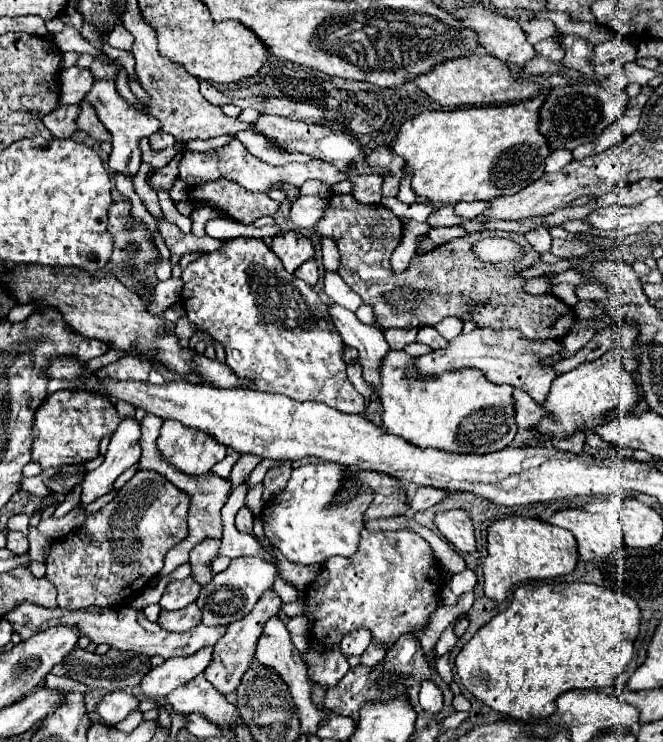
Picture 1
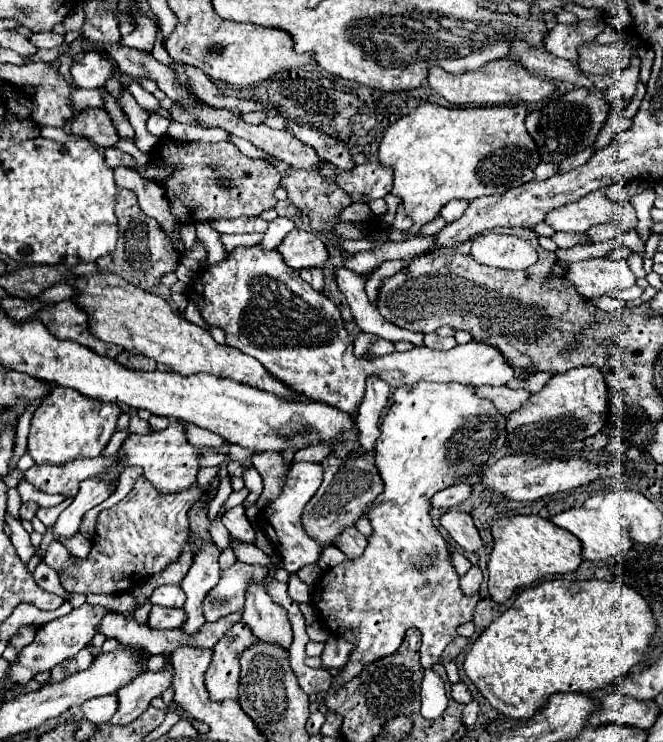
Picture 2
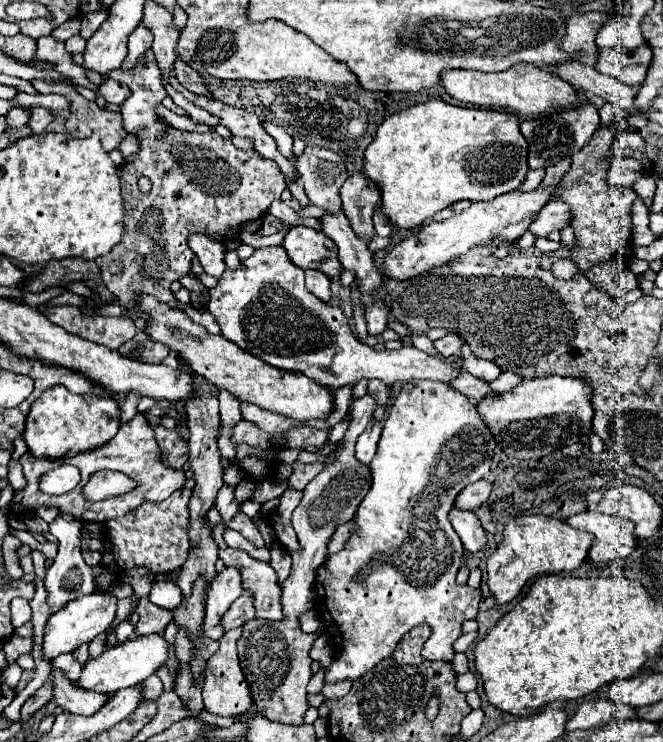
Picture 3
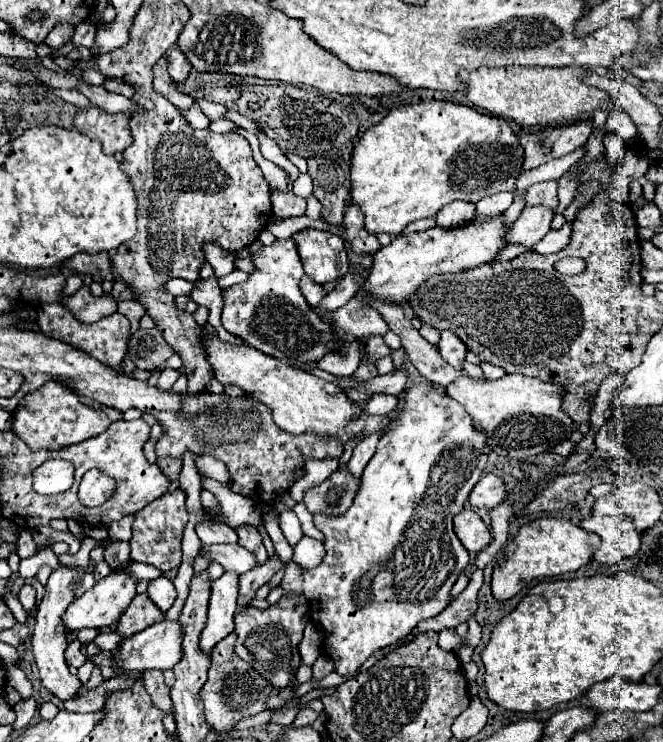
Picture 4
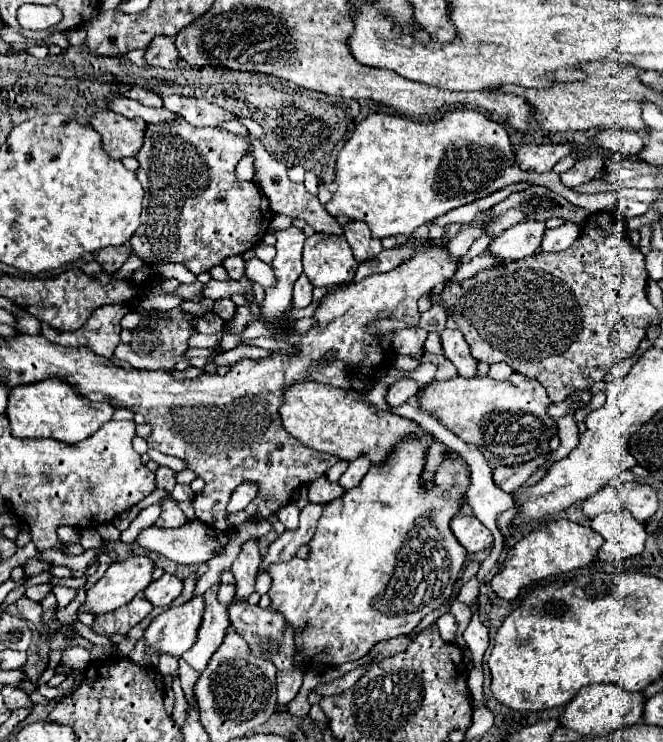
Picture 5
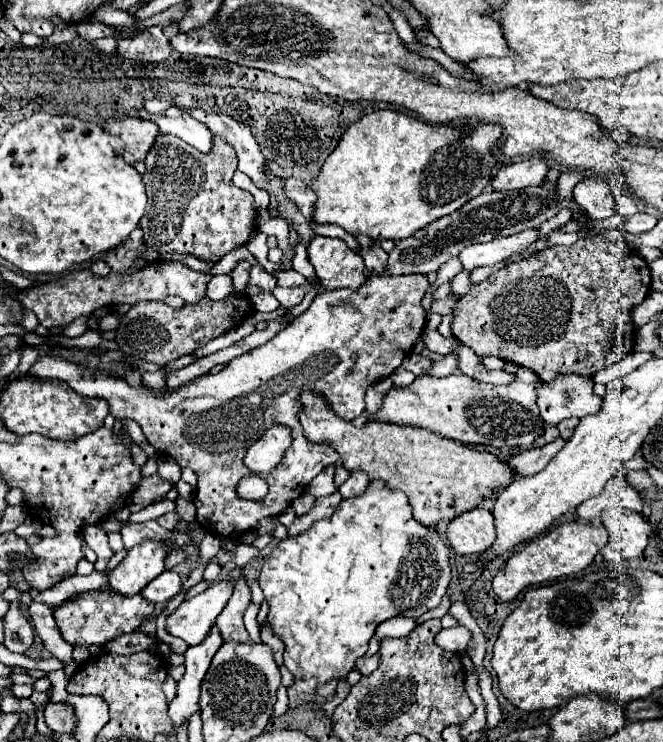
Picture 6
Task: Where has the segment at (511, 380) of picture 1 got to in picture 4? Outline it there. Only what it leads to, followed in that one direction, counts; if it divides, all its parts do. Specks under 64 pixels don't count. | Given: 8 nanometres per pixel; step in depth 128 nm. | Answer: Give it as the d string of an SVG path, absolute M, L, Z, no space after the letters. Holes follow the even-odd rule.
M276 240L272 246L264 246L252 256L256 270L248 282L226 288L222 326L240 336L248 346L274 356L278 360L294 360L302 364L314 364L326 352L340 346L338 336L330 332L330 326L306 304L298 282L302 272L302 260L296 252L294 240ZM482 362L480 368L482 368L486 380L498 380L498 378L502 378L506 374L500 366L494 366L494 364L488 364L488 362Z

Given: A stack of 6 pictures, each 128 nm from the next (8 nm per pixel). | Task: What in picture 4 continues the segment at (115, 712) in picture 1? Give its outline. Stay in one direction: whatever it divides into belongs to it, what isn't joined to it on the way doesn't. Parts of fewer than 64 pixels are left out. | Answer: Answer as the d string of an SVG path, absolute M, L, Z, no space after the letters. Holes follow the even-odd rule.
M58 568L50 574L48 584L46 584L46 594L38 606L36 612L36 626L34 626L34 634L32 634L32 652L40 670L40 678L42 684L60 700L68 700L78 696L78 688L82 686L78 676L72 676L68 672L68 666L64 662L64 650L66 650L66 626L62 622L62 614L66 612L68 604L72 600L76 600L78 596L82 596L88 588L92 588L94 584L94 572L92 570L72 570L72 568Z

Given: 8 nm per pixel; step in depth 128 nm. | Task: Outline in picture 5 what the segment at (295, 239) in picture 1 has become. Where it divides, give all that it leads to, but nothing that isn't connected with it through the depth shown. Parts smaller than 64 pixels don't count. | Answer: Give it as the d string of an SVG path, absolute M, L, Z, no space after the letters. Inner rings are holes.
M314 234L304 244L304 274L314 286L334 288L354 280L358 262L344 236Z

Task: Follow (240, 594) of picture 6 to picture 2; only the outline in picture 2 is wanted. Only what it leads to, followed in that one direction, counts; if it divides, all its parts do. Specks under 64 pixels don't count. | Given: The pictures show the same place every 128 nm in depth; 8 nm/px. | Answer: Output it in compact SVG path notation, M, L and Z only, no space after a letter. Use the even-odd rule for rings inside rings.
M234 506L232 510L228 510L224 516L222 516L222 524L228 528L228 532L240 540L240 542L254 542L254 530L244 514L244 508L242 506Z

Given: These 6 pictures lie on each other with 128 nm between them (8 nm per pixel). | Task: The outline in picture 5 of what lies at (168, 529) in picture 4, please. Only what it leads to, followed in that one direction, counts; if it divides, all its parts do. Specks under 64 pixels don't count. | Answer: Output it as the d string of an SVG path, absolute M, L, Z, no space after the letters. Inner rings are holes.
M170 498L166 500L162 506L162 512L155 524L162 528L178 528L180 524L186 522L186 516L182 514L182 510L178 508L178 504Z

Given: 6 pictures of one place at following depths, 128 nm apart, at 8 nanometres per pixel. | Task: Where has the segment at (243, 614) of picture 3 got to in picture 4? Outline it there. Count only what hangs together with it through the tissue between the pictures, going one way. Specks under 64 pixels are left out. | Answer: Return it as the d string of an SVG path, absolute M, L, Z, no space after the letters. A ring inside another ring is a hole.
M274 554L274 556L270 556L268 558L268 562L266 564L262 564L262 566L256 566L256 568L252 568L252 570L248 570L246 574L242 574L240 576L240 596L238 596L238 608L242 608L242 606L246 606L248 604L248 600L250 598L254 598L254 594L256 594L256 590L262 586L262 584L266 584L280 568L284 568L284 562L280 560L280 556L278 554Z

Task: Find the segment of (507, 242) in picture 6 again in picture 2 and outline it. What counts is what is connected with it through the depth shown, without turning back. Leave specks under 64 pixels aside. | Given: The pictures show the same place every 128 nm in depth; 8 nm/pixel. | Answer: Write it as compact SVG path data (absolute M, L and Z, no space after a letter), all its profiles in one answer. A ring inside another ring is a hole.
M592 192L572 204L554 208L546 214L544 222L556 232L586 232L594 224L604 224L616 216L616 202L608 200L604 192Z

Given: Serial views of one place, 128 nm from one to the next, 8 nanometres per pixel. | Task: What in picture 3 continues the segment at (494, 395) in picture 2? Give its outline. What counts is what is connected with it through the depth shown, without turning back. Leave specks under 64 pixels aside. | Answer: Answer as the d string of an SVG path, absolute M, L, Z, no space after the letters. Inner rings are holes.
M460 372L454 380L450 380L450 382L446 382L446 384L452 386L456 392L464 394L468 400L472 398L474 402L476 402L476 400L482 400L484 396L494 396L494 392L488 388L488 384L486 384L484 380L474 378L472 374Z

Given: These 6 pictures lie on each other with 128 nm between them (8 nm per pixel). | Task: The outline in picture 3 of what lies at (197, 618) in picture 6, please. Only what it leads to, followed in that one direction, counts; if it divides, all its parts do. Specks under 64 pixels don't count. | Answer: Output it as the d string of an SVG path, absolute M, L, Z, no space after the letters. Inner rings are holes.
M162 634L136 636L134 640L126 640L126 642L118 644L118 646L108 648L96 660L90 660L84 666L84 670L82 670L82 674L80 674L78 680L88 690L96 690L96 692L118 692L122 688L136 686L138 682L142 682L150 674L154 674L158 668L166 666L168 652L170 652L170 644L166 642L166 638Z

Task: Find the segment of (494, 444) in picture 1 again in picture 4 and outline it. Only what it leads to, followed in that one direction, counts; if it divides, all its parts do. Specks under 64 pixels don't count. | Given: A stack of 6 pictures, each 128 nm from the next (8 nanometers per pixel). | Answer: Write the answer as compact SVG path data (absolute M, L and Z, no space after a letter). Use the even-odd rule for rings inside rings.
M422 382L418 386L410 386L406 390L406 400L404 400L400 418L392 420L392 424L388 426L388 432L384 432L384 436L380 436L376 454L372 456L372 460L364 468L364 474L360 478L360 488L358 488L358 492L354 496L352 506L344 514L334 516L334 518L328 516L328 514L316 514L314 516L314 524L324 534L326 556L324 556L324 560L316 568L310 568L310 570L300 568L300 564L290 560L286 570L284 570L284 578L282 578L280 588L284 590L282 598L286 598L286 596L300 596L302 598L304 596L304 600L308 600L310 616L316 618L316 622L324 628L324 650L328 652L328 656L333 661L334 670L343 675L346 680L354 678L358 674L358 668L366 662L366 658L370 654L374 654L376 650L396 642L396 626L416 626L420 620L426 620L426 618L432 618L432 616L440 614L450 604L450 590L452 590L458 574L468 566L468 560L470 560L466 548L462 546L462 542L458 540L458 536L452 530L452 518L458 512L464 510L472 488L476 486L476 482L482 476L482 470L484 470L484 464L486 464L484 444L486 444L484 434L476 432L472 428L472 420L468 420L464 408L456 400L452 400L444 392L436 392L430 382ZM440 630L440 648L450 648L450 652L456 652L460 644L462 642L454 630Z

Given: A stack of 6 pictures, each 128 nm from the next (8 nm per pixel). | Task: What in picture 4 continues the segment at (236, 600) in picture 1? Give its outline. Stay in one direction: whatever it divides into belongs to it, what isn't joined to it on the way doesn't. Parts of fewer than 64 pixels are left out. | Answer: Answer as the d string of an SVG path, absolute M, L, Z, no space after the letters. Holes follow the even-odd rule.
M226 572L212 582L208 622L200 634L200 650L210 654L212 648L234 630L234 612L238 608L238 574Z

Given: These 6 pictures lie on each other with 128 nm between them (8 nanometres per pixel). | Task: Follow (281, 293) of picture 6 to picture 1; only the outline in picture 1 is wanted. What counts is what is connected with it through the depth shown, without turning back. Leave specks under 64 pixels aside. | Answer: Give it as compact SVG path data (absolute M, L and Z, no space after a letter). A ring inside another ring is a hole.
M308 260L306 264L302 264L296 272L294 272L298 278L302 278L308 286L314 286L318 282L318 266L314 260Z

